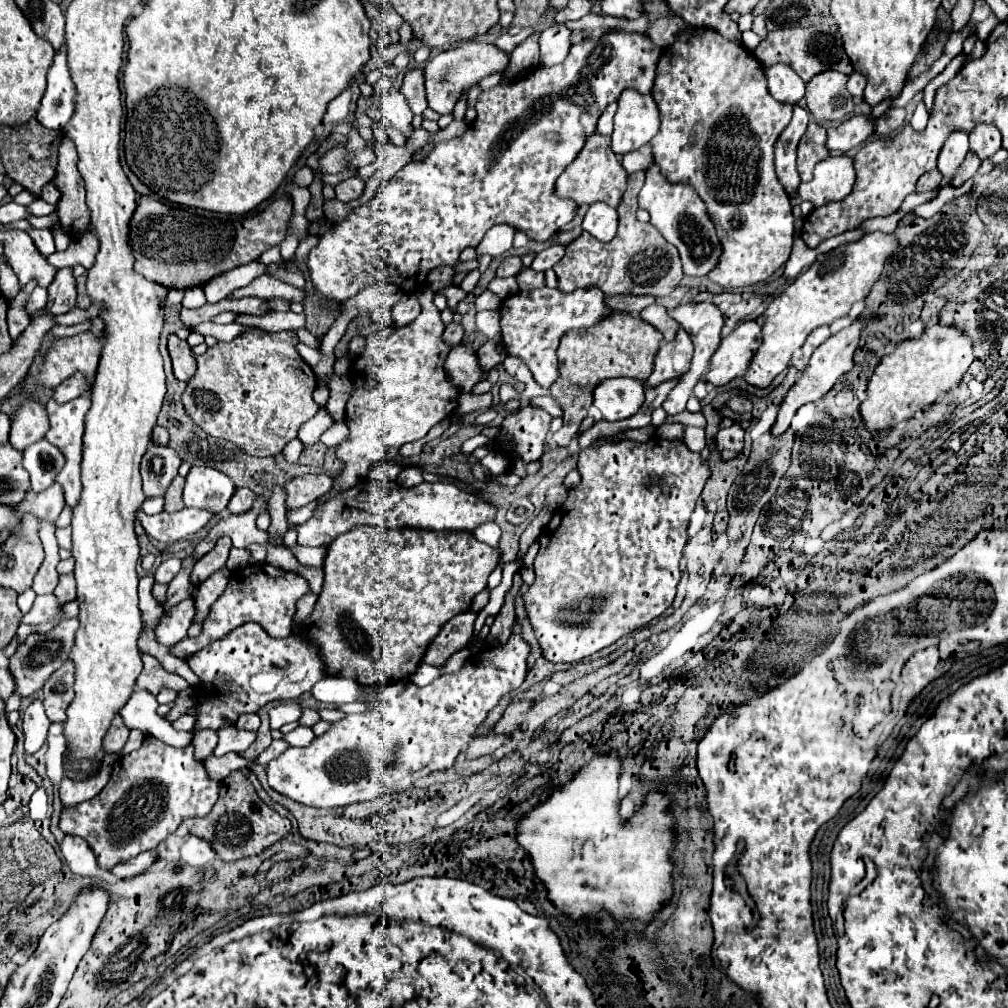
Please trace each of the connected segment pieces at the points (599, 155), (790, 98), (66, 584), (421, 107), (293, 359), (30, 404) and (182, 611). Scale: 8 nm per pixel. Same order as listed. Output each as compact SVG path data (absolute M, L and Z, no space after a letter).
M594 134L590 136L590 140L586 140L586 146L582 148L574 164L570 164L570 168L566 168L560 174L556 182L556 194L572 198L578 206L594 204L598 200L610 206L618 206L618 200L622 198L622 192L626 190L626 178L628 178L626 170L622 168L618 156L610 148L610 136Z
M776 64L764 70L770 94L780 102L796 104L805 95L806 83L802 82L786 64Z
M74 574L60 576L60 582L58 582L54 594L56 594L56 598L58 598L62 604L76 600L76 580L74 580Z
M414 68L404 76L404 84L402 84L402 94L406 96L410 110L414 114L422 114L428 104L426 104L426 92L424 92L424 76L422 76L422 68Z
M252 328L230 342L218 342L208 348L206 354L196 356L198 370L194 378L188 382L182 404L186 414L208 434L216 438L224 438L238 448L242 448L250 456L276 456L282 448L296 438L300 424L310 420L318 412L318 404L312 400L312 392L318 386L314 370L300 358L296 352L296 344L300 342L296 332L264 332Z
M26 396L24 402L18 406L16 414L12 416L10 428L10 444L16 450L24 450L28 444L42 440L48 432L48 414L46 406L38 400Z
M192 598L180 602L170 610L168 616L160 618L160 624L156 628L156 640L168 648L172 648L176 642L186 638L186 630L192 624Z

